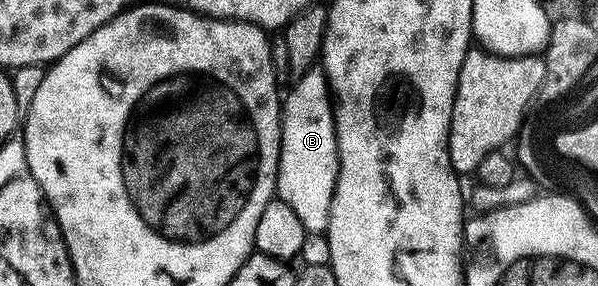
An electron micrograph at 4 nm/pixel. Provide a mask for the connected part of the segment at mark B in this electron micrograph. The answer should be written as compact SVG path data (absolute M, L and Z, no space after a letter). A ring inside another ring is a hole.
M314 69L296 80L281 105L281 156L277 166L276 198L282 199L303 221L306 232L321 233L329 226L329 210L337 184L337 130L333 124L333 100L324 70Z

